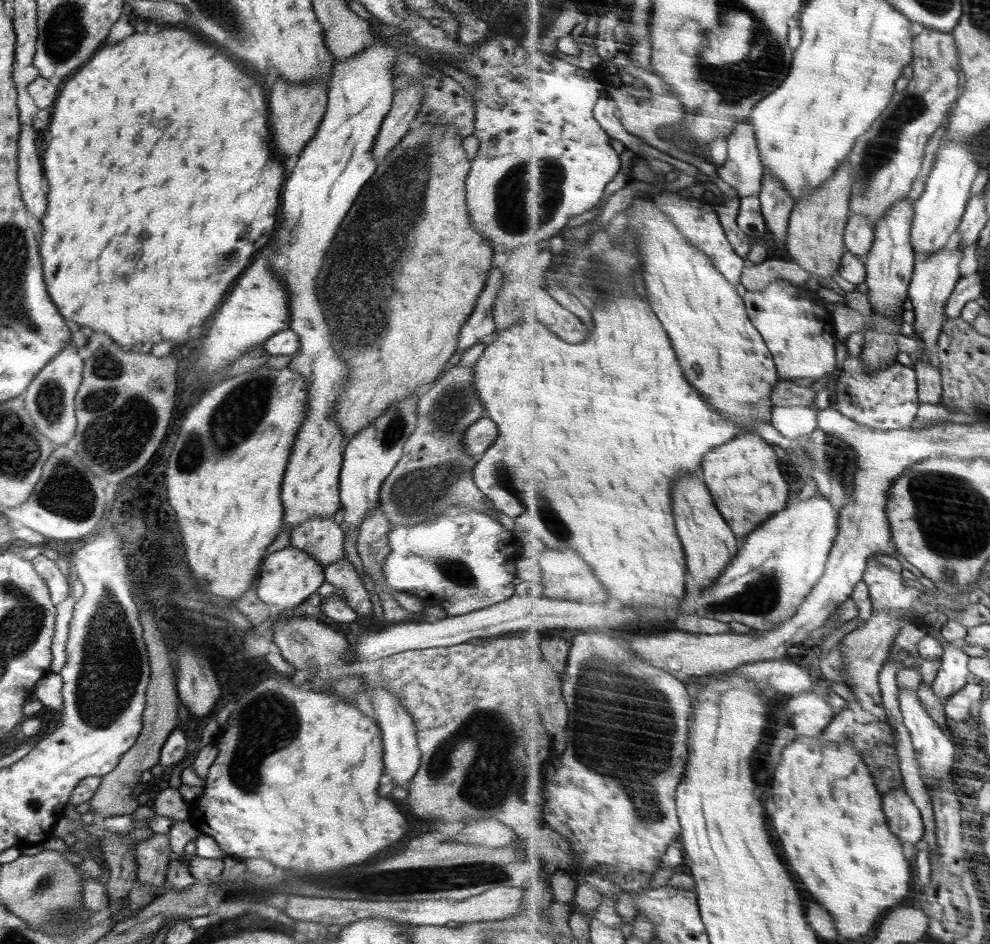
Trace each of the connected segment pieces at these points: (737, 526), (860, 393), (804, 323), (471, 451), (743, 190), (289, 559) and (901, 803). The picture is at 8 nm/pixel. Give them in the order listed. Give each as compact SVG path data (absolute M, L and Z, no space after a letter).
M758 433L740 434L728 444L710 451L703 462L706 482L734 533L746 538L790 505L790 484L786 482L780 458L772 443Z
M861 355L854 357L849 356L843 367L843 372L838 379L837 392L833 393L833 403L838 406L838 410L846 416L852 418L854 422L869 426L871 429L883 431L891 431L898 429L906 429L913 426L913 423L920 412L920 384L915 367L905 366L901 363L896 363L890 368L881 368L881 370L869 370L865 366L865 360Z
M778 281L773 282L765 290L748 291L745 303L750 318L769 343L782 380L824 378L838 370L836 328L832 313L826 308L830 298L820 294L816 296L814 285L802 286L788 281L798 289L797 294L794 294L791 287L786 289Z
M480 418L465 430L462 448L474 460L480 460L496 436L498 436L496 424L490 418Z
M753 120L739 124L728 141L729 159L718 174L737 190L740 198L761 195L767 170Z
M292 545L268 554L262 561L256 594L276 612L300 606L325 583L323 566L320 566L311 554L302 552Z
M906 787L889 792L884 799L890 826L902 834L902 842L915 845L925 840L926 825L922 809L914 802Z

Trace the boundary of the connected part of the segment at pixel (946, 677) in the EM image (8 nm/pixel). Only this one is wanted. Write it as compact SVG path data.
M944 641L945 655L941 673L933 684L936 694L946 703L957 692L965 689L973 677L970 671L972 657L956 643Z

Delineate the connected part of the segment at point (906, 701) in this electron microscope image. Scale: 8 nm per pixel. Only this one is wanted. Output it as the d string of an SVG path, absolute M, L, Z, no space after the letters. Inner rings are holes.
M901 686L901 707L905 716L905 725L913 734L913 743L917 747L918 755L921 759L921 769L924 780L927 782L929 790L933 790L933 786L939 780L950 778L952 768L954 768L954 760L956 760L956 744L952 740L952 736L948 734L938 723L937 719L929 713L928 707L921 701L921 695L918 690L907 690Z

